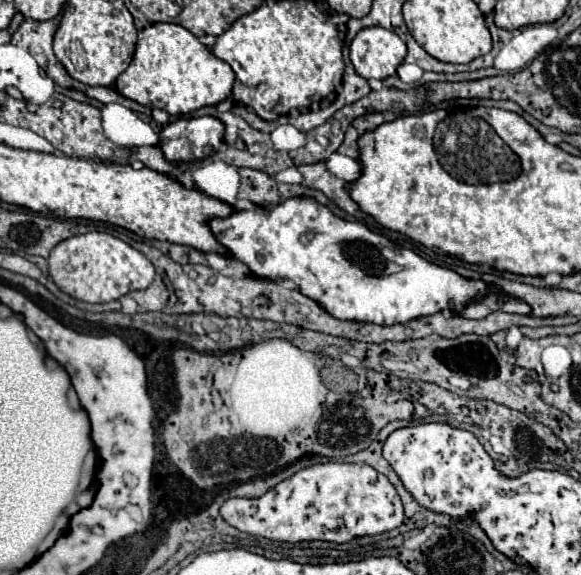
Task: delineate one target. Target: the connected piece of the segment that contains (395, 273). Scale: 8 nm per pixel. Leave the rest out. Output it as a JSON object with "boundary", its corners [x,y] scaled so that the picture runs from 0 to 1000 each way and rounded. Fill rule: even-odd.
{"boundary":[[[530,343],[492,346],[482,357],[454,360],[461,374],[437,367],[403,367],[389,381],[365,381],[361,395],[372,416],[396,433],[396,450],[423,457],[451,485],[503,485],[509,499],[540,520],[551,534],[568,541],[568,548],[599,558],[627,558],[647,565],[678,565],[702,562],[716,551],[747,548],[764,537],[792,544],[802,530],[833,520],[843,510],[854,510],[857,520],[878,520],[864,499],[843,499],[830,485],[802,485],[771,464],[747,461],[706,433],[685,430],[664,412],[640,405],[630,391],[616,384],[592,384],[565,367],[558,357]]]}

